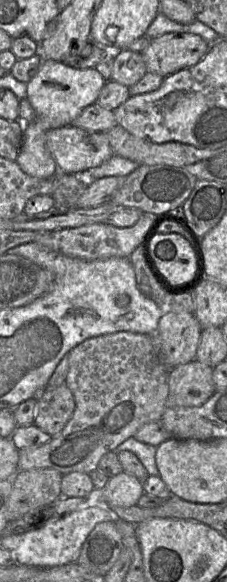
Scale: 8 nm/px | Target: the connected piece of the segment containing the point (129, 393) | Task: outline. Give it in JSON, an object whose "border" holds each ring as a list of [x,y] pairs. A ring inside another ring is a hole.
{"border":[[[121,331],[86,339],[69,351],[69,371],[65,379],[75,399],[75,410],[62,431],[37,448],[19,450],[18,470],[50,468],[62,475],[71,472],[90,474],[99,461],[137,430],[152,421],[159,421],[168,405],[168,368],[154,346],[153,335]]]}

